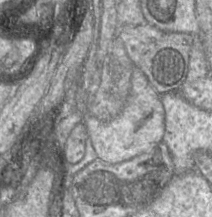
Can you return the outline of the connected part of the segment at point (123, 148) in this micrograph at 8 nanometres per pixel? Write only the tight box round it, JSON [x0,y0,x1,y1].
[83,68,165,164]

